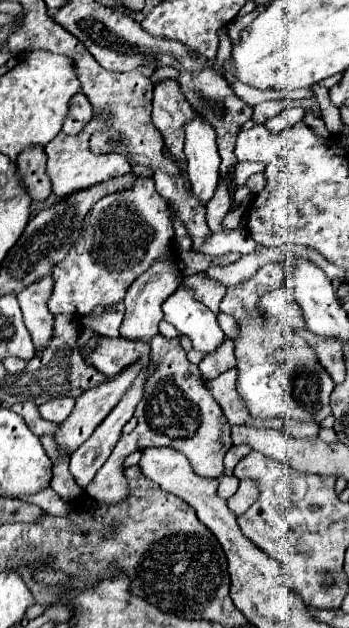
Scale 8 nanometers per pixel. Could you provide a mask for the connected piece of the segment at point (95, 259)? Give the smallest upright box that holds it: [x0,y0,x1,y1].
[48,176,174,316]

